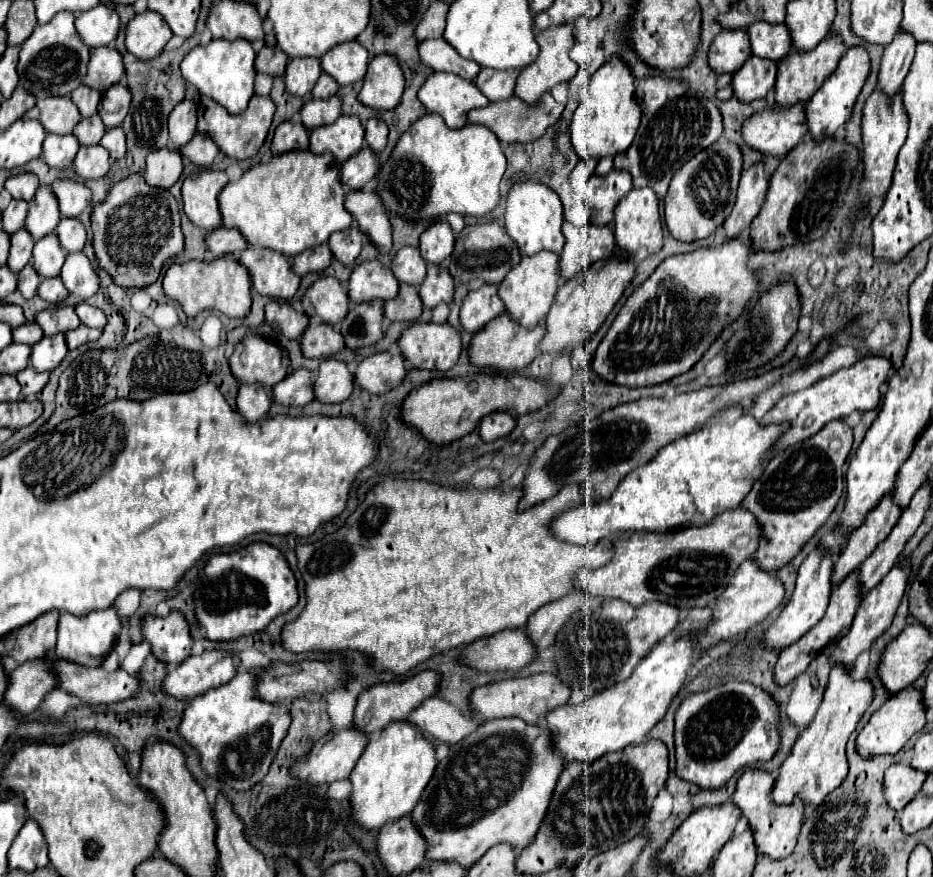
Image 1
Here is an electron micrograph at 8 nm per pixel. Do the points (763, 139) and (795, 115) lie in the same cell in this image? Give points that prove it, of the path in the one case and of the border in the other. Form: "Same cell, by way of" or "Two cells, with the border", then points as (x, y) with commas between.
Same cell, by way of (768, 132), (771, 119)

